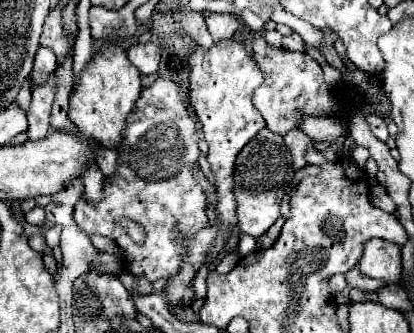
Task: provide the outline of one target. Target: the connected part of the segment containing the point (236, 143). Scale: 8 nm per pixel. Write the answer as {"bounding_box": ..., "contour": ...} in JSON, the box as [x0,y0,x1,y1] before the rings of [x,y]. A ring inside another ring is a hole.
{"bounding_box":[167,39,265,305],"contour":[[[223,39],[217,41],[211,49],[197,47],[193,55],[189,57],[189,69],[191,69],[191,105],[201,121],[203,137],[209,143],[209,155],[207,161],[211,165],[211,171],[215,173],[215,189],[219,193],[217,209],[217,225],[209,225],[201,229],[195,239],[189,245],[189,259],[185,259],[181,273],[171,277],[167,283],[167,299],[171,305],[185,305],[193,299],[193,293],[189,289],[189,283],[195,277],[195,271],[201,267],[207,255],[217,257],[223,249],[227,237],[231,235],[233,223],[237,223],[235,217],[235,195],[233,195],[233,165],[237,153],[243,149],[245,143],[249,143],[263,127],[265,121],[257,107],[253,105],[253,91],[261,85],[261,69],[253,61],[253,51],[245,47],[241,39]]]}

